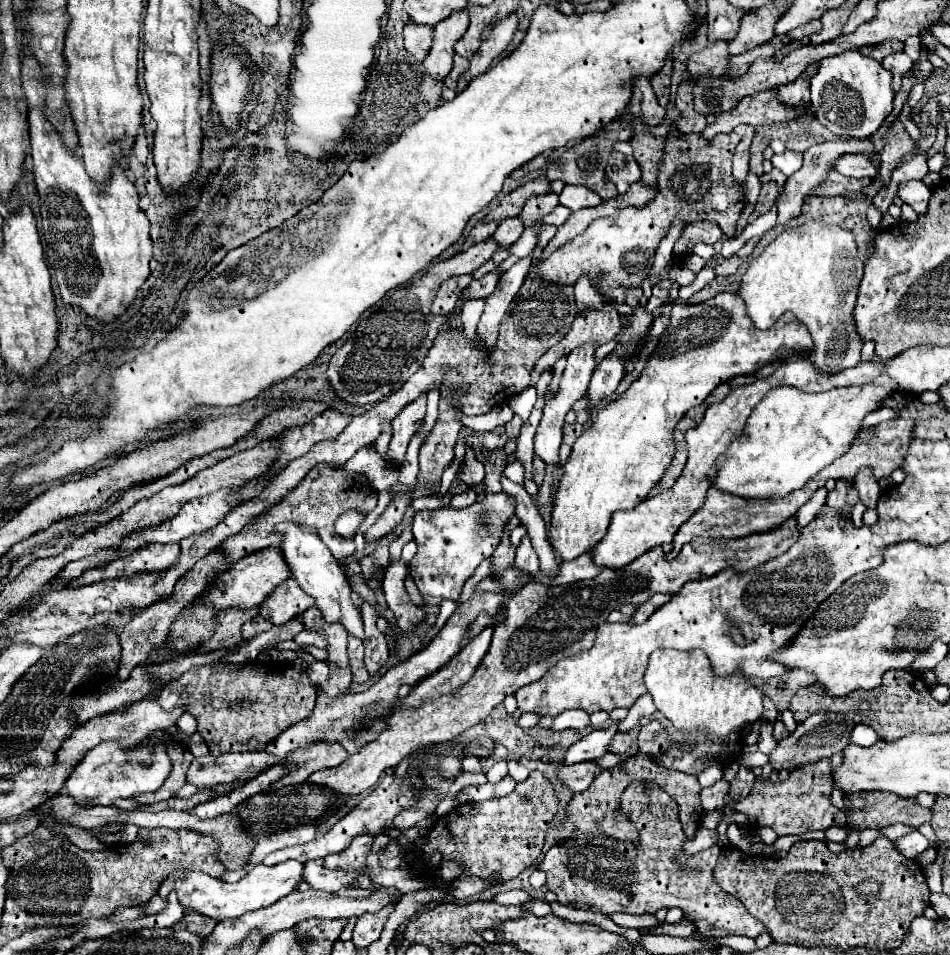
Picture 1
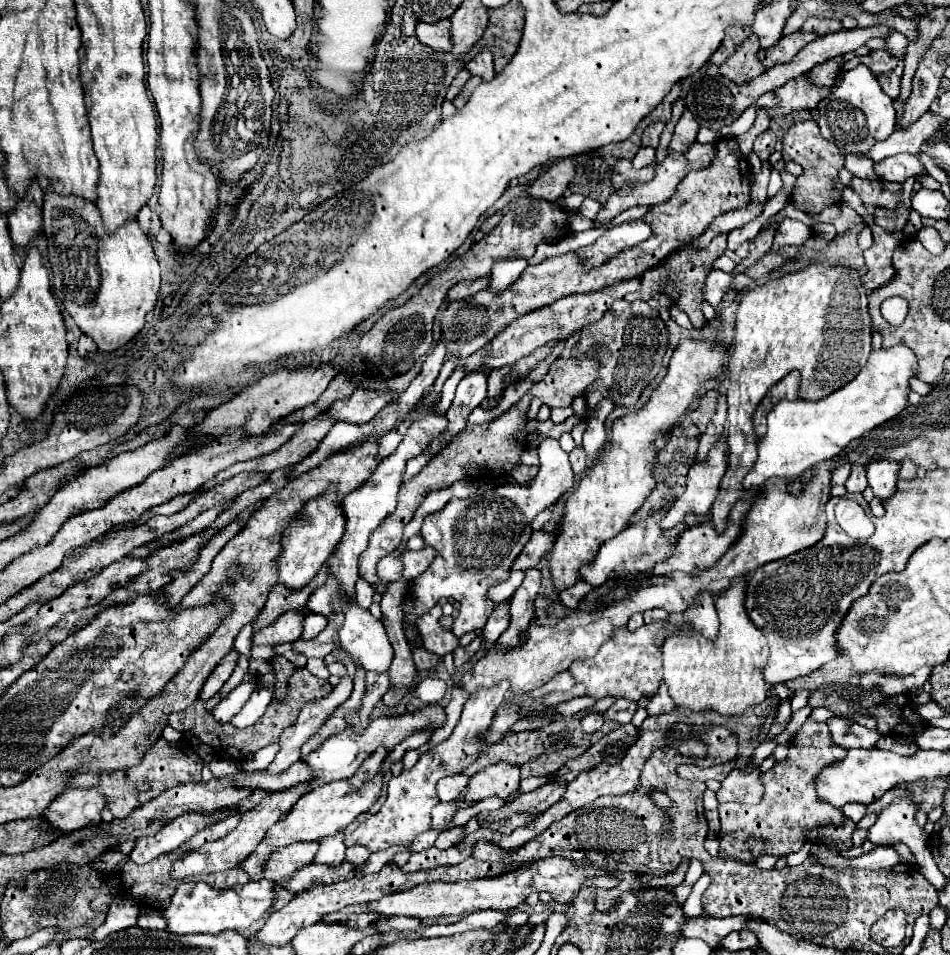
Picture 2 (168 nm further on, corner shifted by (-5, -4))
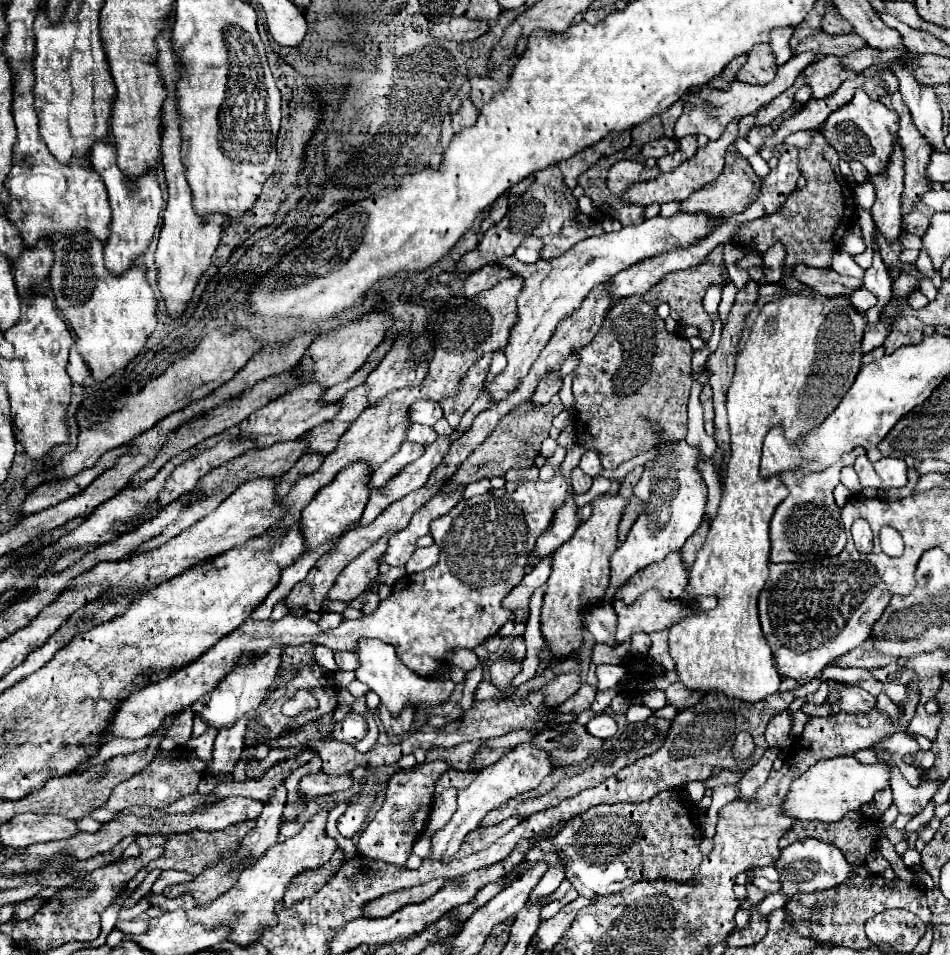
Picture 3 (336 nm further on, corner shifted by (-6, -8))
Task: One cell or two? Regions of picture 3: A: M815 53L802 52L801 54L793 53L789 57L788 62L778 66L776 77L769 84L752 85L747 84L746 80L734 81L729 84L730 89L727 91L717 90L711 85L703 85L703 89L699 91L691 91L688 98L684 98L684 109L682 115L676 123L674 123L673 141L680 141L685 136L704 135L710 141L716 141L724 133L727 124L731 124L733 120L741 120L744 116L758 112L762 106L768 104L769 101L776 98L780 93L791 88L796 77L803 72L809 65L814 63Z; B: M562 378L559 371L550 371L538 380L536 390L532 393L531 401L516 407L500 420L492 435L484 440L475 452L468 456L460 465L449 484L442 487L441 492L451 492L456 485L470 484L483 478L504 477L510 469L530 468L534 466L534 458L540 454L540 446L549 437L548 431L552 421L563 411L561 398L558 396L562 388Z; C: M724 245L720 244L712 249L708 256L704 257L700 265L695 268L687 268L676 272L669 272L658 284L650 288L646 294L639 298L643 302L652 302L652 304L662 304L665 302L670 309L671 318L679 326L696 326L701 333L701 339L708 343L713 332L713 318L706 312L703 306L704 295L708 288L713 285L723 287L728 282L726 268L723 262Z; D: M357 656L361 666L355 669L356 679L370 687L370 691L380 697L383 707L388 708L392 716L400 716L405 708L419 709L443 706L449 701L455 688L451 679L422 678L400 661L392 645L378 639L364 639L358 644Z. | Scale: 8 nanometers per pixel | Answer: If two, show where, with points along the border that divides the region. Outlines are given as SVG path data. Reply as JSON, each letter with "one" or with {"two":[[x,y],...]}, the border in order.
{"A":"one","B":{"two":[[557,395],[540,407],[535,407],[531,401]]},"C":"one","D":"one"}

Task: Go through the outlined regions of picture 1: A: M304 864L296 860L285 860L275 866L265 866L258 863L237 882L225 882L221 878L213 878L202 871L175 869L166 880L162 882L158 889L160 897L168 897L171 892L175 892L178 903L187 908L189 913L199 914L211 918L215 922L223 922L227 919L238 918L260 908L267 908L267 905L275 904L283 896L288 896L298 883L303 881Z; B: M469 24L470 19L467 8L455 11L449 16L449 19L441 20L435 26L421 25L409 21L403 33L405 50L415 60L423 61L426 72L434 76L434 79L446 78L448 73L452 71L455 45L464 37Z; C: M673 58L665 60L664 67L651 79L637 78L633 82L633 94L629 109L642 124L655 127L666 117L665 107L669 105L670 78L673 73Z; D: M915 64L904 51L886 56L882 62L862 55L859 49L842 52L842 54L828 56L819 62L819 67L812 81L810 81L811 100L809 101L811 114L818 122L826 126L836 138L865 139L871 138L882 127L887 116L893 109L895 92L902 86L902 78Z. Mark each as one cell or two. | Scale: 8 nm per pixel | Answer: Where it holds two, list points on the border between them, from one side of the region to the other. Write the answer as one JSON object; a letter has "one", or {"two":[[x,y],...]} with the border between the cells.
{"A":"one","B":{"two":[[433,26],[432,43],[423,60]]},"C":{"two":[[650,79],[651,90],[657,102],[664,107]]},"D":{"two":[[881,62],[881,65],[891,73],[890,84],[895,91]]}}

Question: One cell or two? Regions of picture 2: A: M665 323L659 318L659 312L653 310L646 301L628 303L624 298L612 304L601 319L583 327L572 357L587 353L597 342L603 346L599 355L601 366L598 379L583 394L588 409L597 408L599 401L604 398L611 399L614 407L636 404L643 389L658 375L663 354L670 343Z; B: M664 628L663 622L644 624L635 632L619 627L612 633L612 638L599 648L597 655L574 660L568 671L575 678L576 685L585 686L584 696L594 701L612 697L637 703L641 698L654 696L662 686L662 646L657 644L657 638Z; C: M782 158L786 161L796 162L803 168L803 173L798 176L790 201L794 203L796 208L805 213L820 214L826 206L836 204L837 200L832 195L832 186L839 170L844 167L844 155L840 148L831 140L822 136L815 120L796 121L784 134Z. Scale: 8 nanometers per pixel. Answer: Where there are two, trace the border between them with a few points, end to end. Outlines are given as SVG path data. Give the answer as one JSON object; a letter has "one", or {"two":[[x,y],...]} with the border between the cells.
{"A":"one","B":"one","C":"one"}

